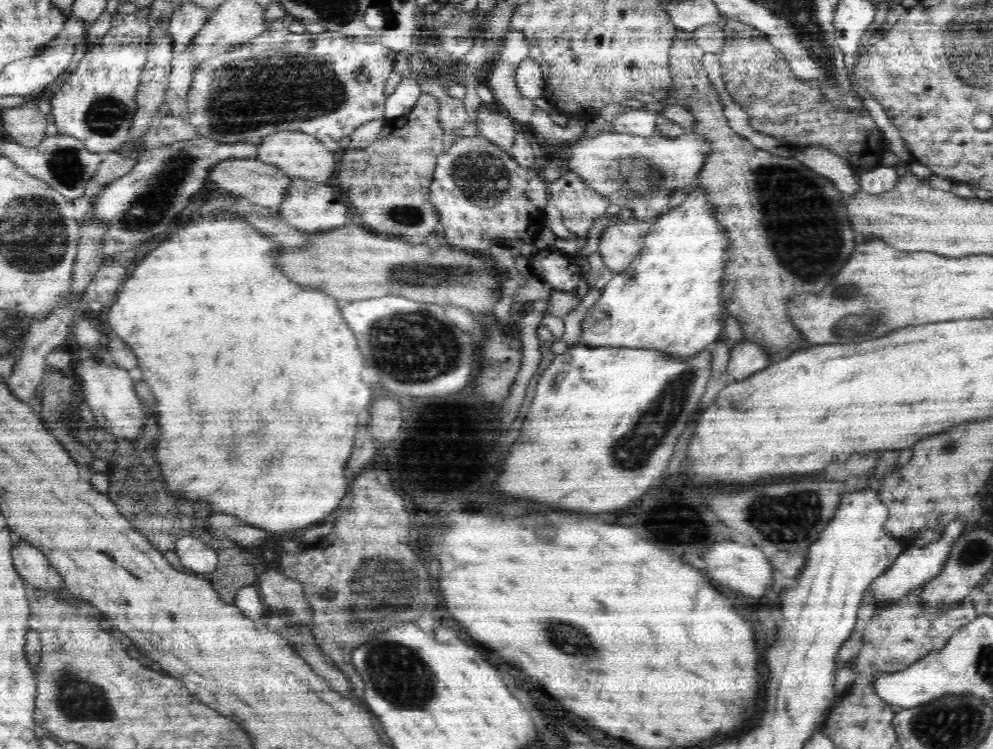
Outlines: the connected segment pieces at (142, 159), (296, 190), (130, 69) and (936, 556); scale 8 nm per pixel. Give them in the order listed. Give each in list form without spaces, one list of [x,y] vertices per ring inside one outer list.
[[[198,136],[196,139],[173,142],[159,148],[146,148],[135,158],[136,164],[128,174],[103,186],[90,198],[87,213],[83,216],[83,220],[92,219],[106,225],[102,260],[108,260],[114,265],[119,264],[113,260],[114,253],[138,249],[152,236],[170,228],[180,211],[188,206],[190,198],[204,188],[209,169],[225,160],[256,159],[256,146],[250,142],[224,144]]]
[[[295,178],[289,183],[286,198],[279,205],[282,220],[306,232],[322,232],[349,224],[351,220],[346,220],[346,210],[348,208],[344,200],[340,198],[340,194],[332,190],[328,184]]]
[[[150,7],[136,9],[132,14],[119,13],[112,16],[111,28],[92,50],[79,61],[71,76],[54,92],[52,116],[60,134],[78,138],[92,152],[107,155],[130,138],[132,119],[137,110],[137,94],[146,57],[150,49]]]
[[[954,520],[950,522],[948,526],[944,528],[944,534],[942,538],[936,542],[930,543],[927,547],[918,548],[912,547],[907,551],[904,551],[896,560],[894,560],[894,565],[892,565],[883,575],[880,575],[869,588],[872,597],[876,599],[875,604],[878,608],[890,604],[892,601],[899,600],[909,594],[911,591],[917,590],[926,584],[932,577],[935,577],[946,564],[950,552],[954,546],[954,542],[964,532],[965,523],[962,520]]]

